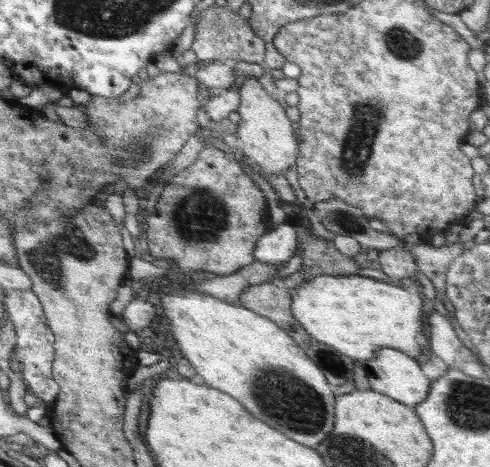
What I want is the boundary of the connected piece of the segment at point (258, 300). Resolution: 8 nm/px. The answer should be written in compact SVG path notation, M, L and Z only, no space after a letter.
M265 282L245 289L238 299L239 305L278 323L283 331L287 331L292 336L295 343L311 342L309 332L292 313L292 292L283 291L272 282Z

